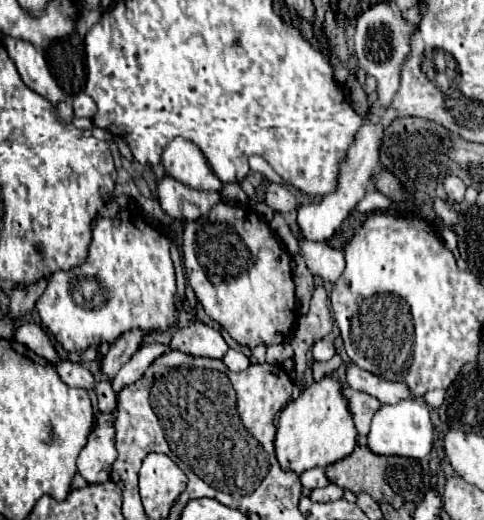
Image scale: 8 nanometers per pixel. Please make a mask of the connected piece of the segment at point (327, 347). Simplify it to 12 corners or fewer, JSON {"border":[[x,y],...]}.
{"border":[[330,339],[314,343],[316,361],[328,361],[336,355]]}

